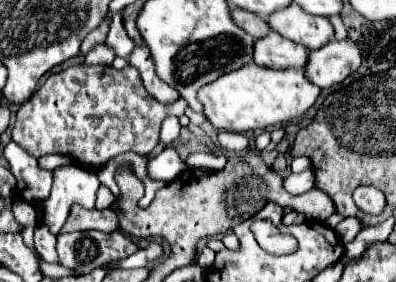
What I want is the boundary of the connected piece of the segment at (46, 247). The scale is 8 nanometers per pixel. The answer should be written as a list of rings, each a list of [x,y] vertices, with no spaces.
[[[46,226],[36,228],[34,232],[34,246],[38,250],[38,254],[50,262],[50,264],[58,264],[58,254],[56,254],[56,236],[52,236],[48,232]]]

